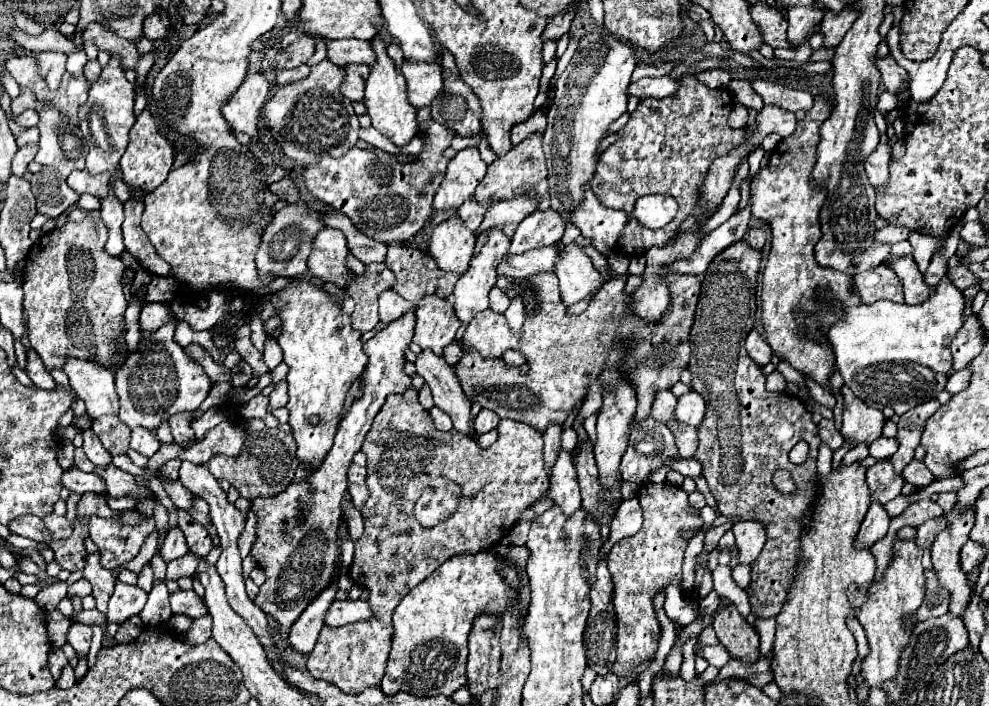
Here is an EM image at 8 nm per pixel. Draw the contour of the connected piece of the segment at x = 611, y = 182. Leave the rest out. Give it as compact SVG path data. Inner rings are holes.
M691 73L681 77L679 87L671 97L647 97L639 101L637 109L629 115L627 125L617 131L615 143L599 157L597 171L591 179L591 191L603 205L609 209L621 209L627 215L631 215L639 197L649 193L667 193L677 199L679 215L655 231L629 217L617 239L617 249L621 253L643 255L647 249L665 245L671 241L671 237L675 237L675 229L679 229L683 217L695 209L695 189L703 185L703 177L707 177L707 165L743 141L745 129L731 129L727 123L731 107L733 95L729 89L709 89Z

